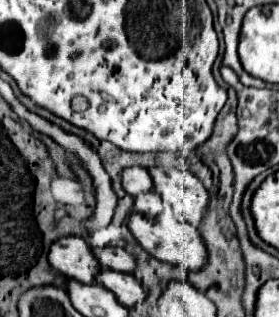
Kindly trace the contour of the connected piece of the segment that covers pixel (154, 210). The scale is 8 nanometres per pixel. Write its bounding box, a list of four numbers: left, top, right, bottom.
[133,193,163,217]

